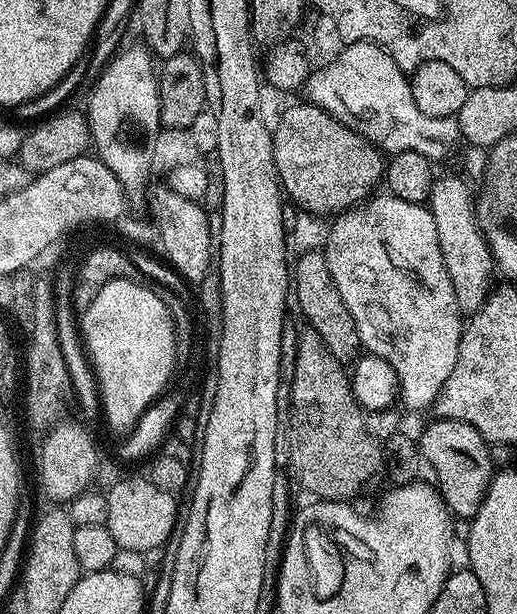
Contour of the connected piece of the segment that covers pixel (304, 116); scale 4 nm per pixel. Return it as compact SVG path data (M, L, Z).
M300 100L294 106L289 106L277 118L277 126L272 127L273 147L277 154L277 171L283 178L287 192L296 195L305 203L310 215L344 212L368 199L374 193L373 185L382 181L385 173L386 159L382 151L372 146L362 134L341 125L336 118L331 117L323 108L313 105L308 100Z

